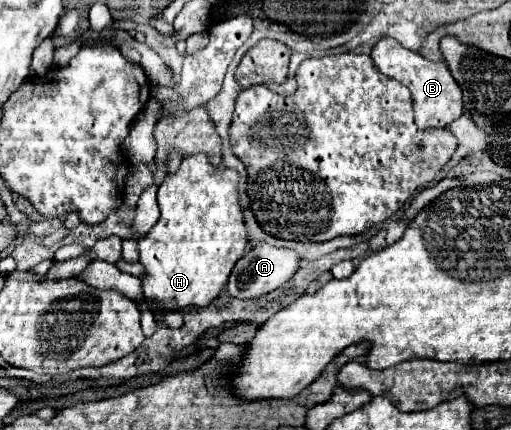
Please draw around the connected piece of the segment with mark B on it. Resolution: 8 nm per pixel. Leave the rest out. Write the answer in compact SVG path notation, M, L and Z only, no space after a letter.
M380 38L378 44L372 50L372 60L376 64L376 68L406 84L408 90L412 92L412 100L414 100L414 112L416 112L416 124L420 128L432 128L432 126L448 126L452 124L456 118L462 116L462 90L456 84L456 80L452 78L446 62L432 62L426 60L424 56L420 56L414 50L404 48L400 42L396 42L394 38Z

